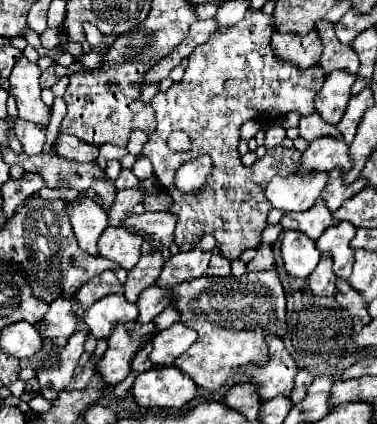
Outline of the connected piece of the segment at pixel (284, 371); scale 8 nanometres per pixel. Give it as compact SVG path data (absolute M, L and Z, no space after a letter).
M270 337L268 347L270 347L270 361L266 363L266 367L258 367L258 371L244 371L232 379L232 383L260 385L264 401L276 395L288 397L290 391L294 389L294 375L298 373L298 365L284 347L284 341L280 337Z

